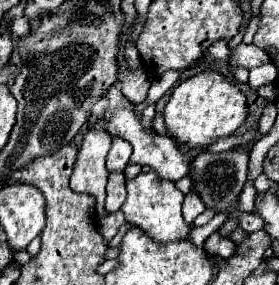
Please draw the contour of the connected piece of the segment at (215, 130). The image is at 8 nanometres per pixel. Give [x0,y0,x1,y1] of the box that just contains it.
[164,70,248,148]

